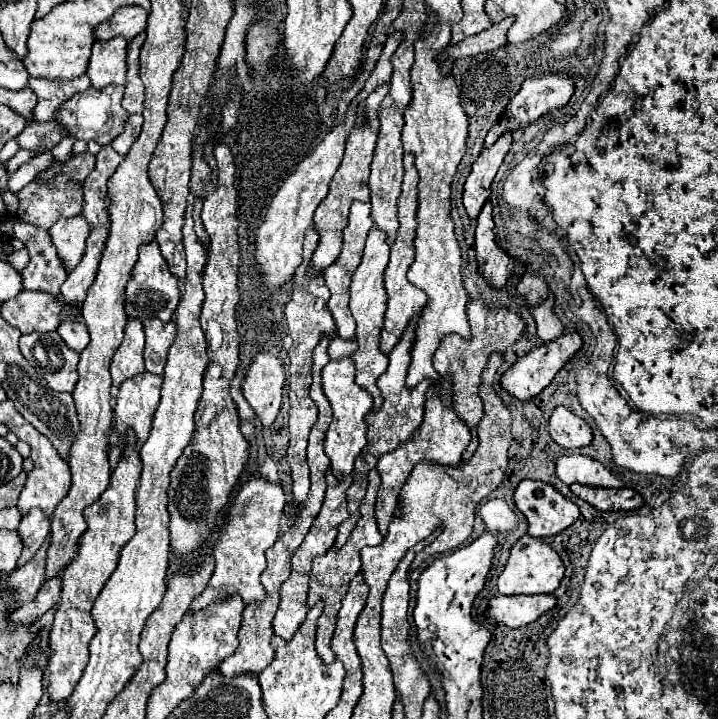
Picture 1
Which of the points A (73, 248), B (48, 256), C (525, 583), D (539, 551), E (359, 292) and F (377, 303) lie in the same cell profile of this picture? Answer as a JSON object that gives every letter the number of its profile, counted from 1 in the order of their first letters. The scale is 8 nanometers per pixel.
{"A":1,"B":2,"C":3,"D":3,"E":4,"F":4}

